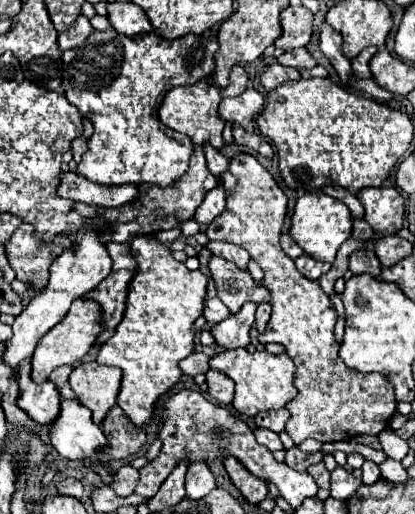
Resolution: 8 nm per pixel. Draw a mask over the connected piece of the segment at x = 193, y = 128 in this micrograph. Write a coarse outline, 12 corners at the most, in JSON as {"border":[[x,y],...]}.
{"border":[[233,66],[229,86],[201,80],[171,88],[159,120],[195,146],[223,148],[221,98],[247,88]]}

